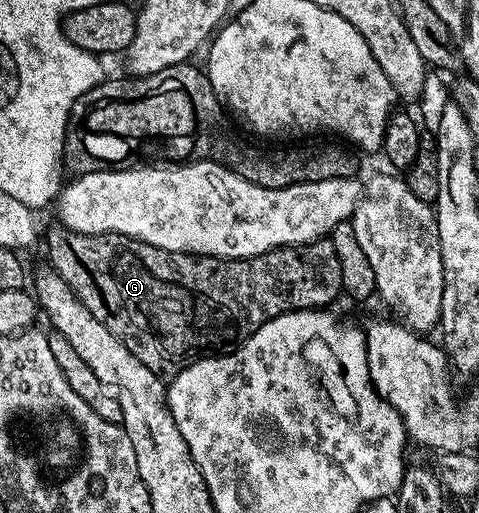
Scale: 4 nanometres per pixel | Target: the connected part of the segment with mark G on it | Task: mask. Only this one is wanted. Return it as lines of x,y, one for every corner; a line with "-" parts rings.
54,228
49,230
48,233
46,230
45,233
45,241
47,237
47,253
51,256
50,264
61,275
61,279
65,279
65,283
69,283
69,287
75,292
77,299
81,303
85,303
85,307
89,307
89,311
93,315
97,315
97,319
101,319
101,323
105,323
105,327
109,327
109,331
113,335
117,335
117,339
121,339
121,343
125,343
125,347
129,347
129,351
133,355
137,355
137,359
141,359
141,363
145,363
145,367
149,367
149,371
160,375
174,375
180,373
185,367
192,365
194,361
230,353
232,349
238,349
244,341
248,341
266,321
273,320
277,315
292,313
294,309
331,307
331,304
335,301
335,296
340,296
343,293
341,263
337,263
337,251
333,251
333,243
330,239
312,241
310,245
270,249
268,253
262,253
256,257
224,259
221,257
200,256
191,262
190,280
182,282
177,280
175,276
167,279
169,273
163,273
163,271
167,271
163,265
157,265
157,267
153,265
153,246
149,243
134,241
132,237
126,237
120,233
75,233
72,229

